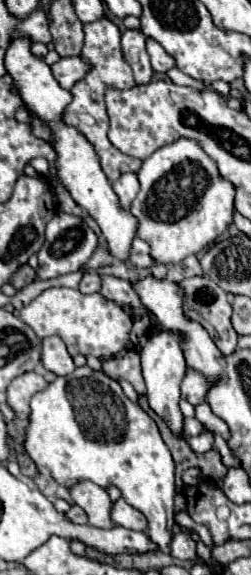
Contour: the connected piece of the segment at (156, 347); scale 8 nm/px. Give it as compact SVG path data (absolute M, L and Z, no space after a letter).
M157 329L155 333L151 333L149 341L141 347L141 371L143 371L143 379L147 383L147 399L149 399L149 407L169 425L169 429L175 435L181 435L181 425L183 425L183 415L179 411L179 385L187 373L185 367L185 359L179 347L179 341L173 333L165 331L165 329Z

